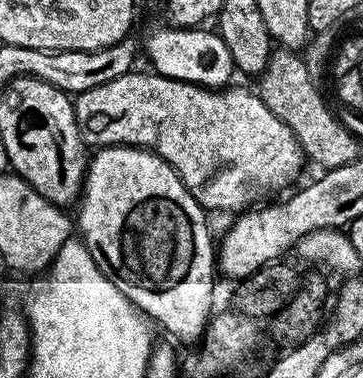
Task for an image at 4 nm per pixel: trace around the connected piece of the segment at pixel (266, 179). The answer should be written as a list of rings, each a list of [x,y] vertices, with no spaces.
[[[133,71],[110,83],[102,83],[102,87],[75,94],[76,122],[85,145],[134,145],[138,149],[148,149],[158,154],[180,176],[190,195],[194,195],[205,211],[240,211],[275,189],[287,190],[297,184],[296,176],[306,164],[303,148],[294,131],[282,123],[282,119],[278,119],[270,107],[266,107],[259,92],[252,90],[251,93],[248,89],[233,87],[206,89],[203,85],[161,77],[155,71],[147,72]]]

